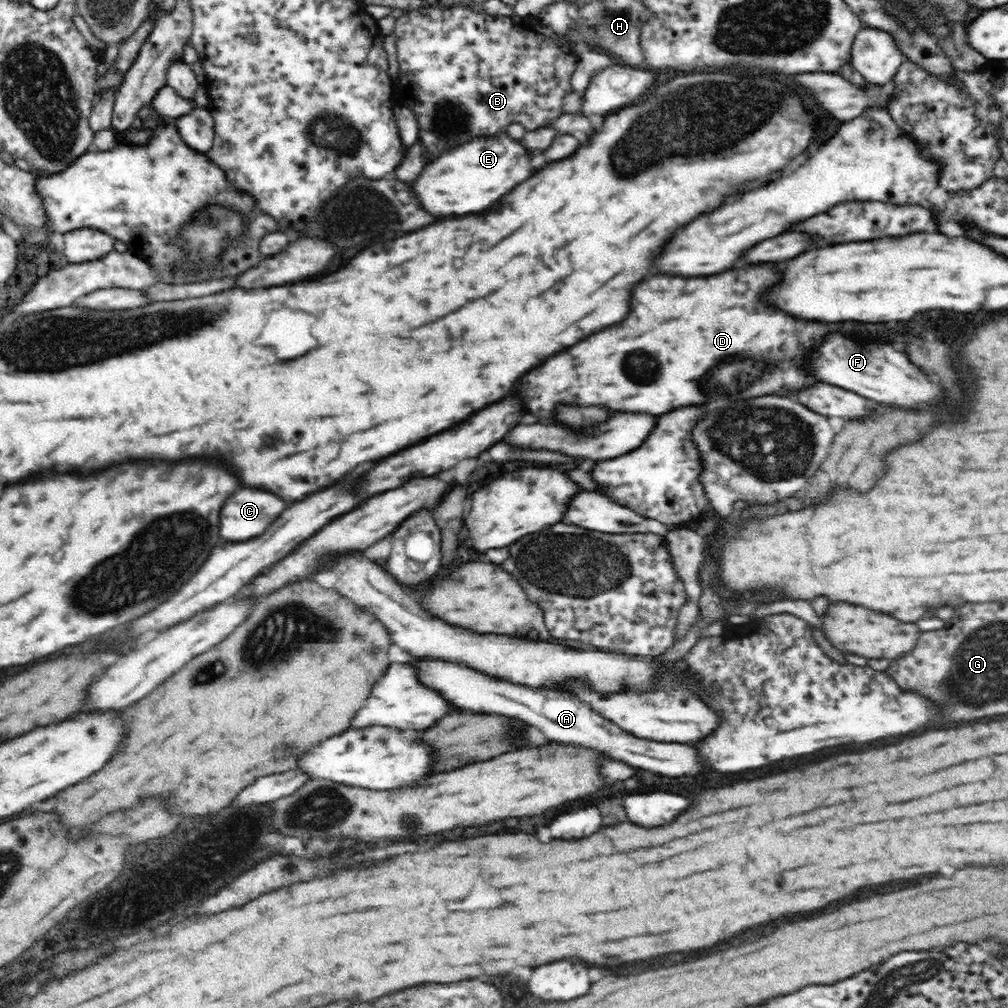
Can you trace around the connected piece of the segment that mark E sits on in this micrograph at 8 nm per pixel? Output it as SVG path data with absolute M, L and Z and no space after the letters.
M507 132L496 133L473 138L438 156L414 182L414 190L428 212L436 216L462 216L492 206L534 172L536 168L532 166L526 144L522 146L522 142L510 138Z

